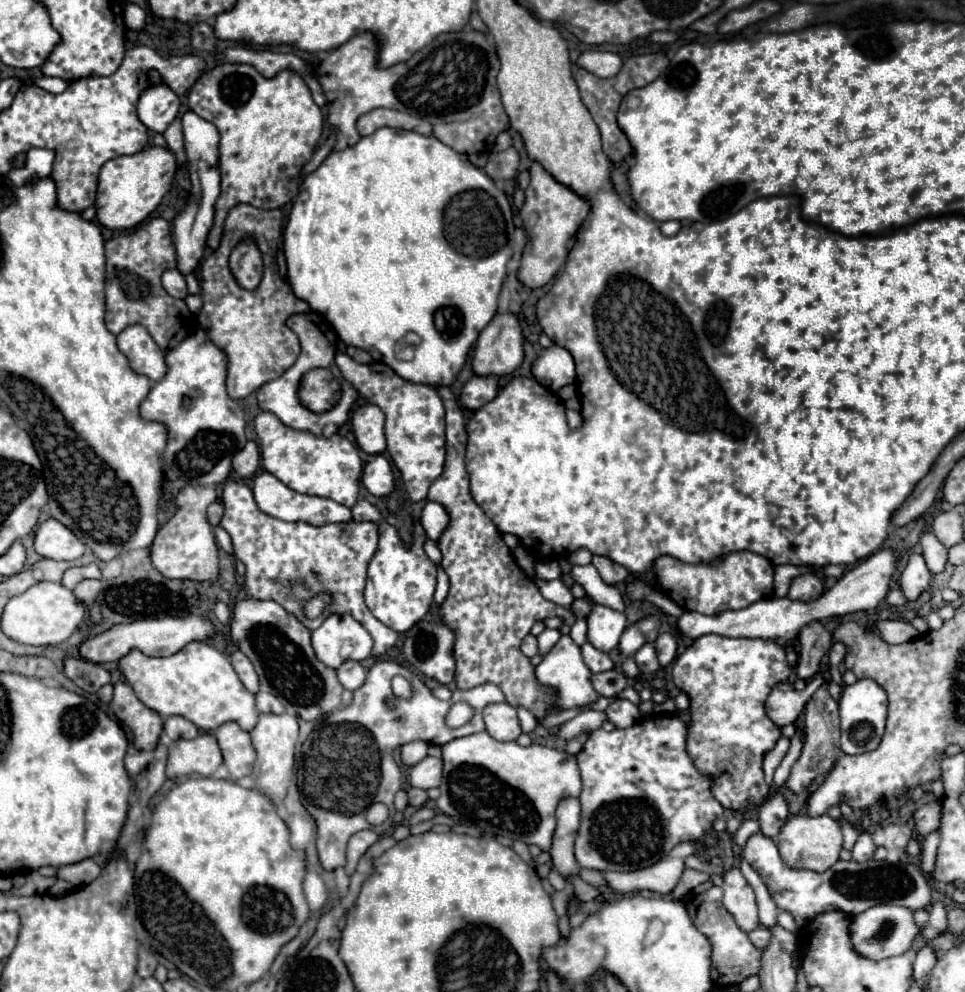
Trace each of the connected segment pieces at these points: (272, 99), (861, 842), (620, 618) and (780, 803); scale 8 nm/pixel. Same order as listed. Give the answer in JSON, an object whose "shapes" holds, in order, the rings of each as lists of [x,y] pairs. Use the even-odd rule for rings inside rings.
{"shapes":[[[[218,64],[208,70],[192,86],[188,106],[200,118],[212,122],[220,132],[218,170],[222,190],[214,204],[214,224],[206,240],[206,244],[216,250],[224,218],[236,204],[270,210],[296,198],[302,180],[300,170],[314,154],[324,116],[296,72],[282,70],[276,78],[268,80],[246,64]]],[[[862,832],[854,850],[852,850],[852,860],[854,862],[868,862],[868,860],[872,860],[874,852],[876,852],[876,844],[874,844],[870,832]]],[[[592,604],[592,610],[586,616],[588,622],[588,642],[602,650],[610,652],[618,646],[618,640],[626,628],[626,616],[624,612],[596,612],[600,604]]],[[[774,792],[760,808],[758,808],[758,822],[760,822],[760,832],[772,840],[776,840],[780,828],[788,820],[788,802],[784,800],[782,794]]]]}

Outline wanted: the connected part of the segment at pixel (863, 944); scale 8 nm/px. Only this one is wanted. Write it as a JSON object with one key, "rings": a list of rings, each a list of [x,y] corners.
{"rings":[[[878,904],[868,908],[862,914],[856,914],[850,926],[850,936],[852,936],[852,944],[856,952],[860,952],[862,956],[870,960],[882,960],[882,958],[904,954],[918,932],[920,928],[914,922],[914,912],[908,908],[892,906],[892,904]]]}

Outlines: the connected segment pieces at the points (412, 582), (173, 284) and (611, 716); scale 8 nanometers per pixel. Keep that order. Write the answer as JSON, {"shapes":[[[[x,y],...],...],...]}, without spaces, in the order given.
{"shapes":[[[[387,522],[379,523],[378,532],[378,550],[368,566],[364,598],[370,612],[382,624],[396,632],[406,632],[432,610],[432,596],[436,590],[436,564],[422,550],[426,536],[420,528],[420,522],[414,524],[414,544],[408,550],[402,546],[398,532],[388,526]]],[[[174,268],[174,270],[168,270],[164,272],[162,276],[162,286],[164,290],[172,296],[172,298],[186,298],[188,296],[188,290],[186,290],[186,280],[184,276]]],[[[614,698],[612,704],[604,710],[604,714],[616,728],[630,728],[640,718],[638,706],[634,706],[630,700],[622,700],[622,698]]]]}

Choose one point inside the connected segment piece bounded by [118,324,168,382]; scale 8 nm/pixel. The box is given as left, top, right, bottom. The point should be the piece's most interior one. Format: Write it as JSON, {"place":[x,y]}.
{"place":[135,342]}

